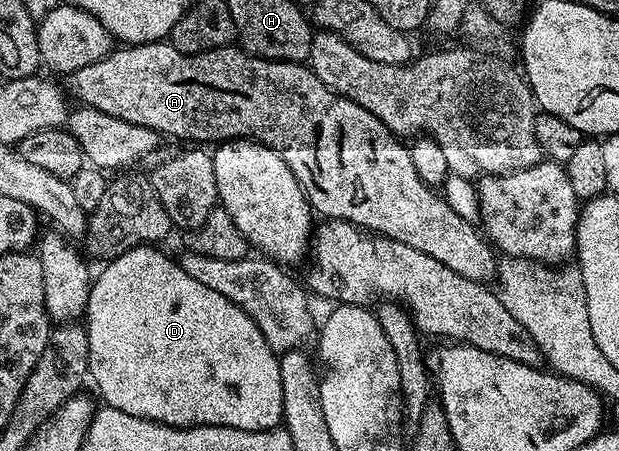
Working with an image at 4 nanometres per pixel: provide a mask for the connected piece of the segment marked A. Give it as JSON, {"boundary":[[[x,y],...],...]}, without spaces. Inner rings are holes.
{"boundary":[[[163,40],[151,41],[145,45],[113,48],[111,53],[107,53],[102,59],[98,59],[98,63],[90,63],[90,67],[78,67],[78,71],[67,74],[66,81],[68,81],[68,85],[66,84],[67,92],[73,98],[76,96],[80,100],[77,102],[81,106],[89,105],[98,111],[106,111],[106,115],[114,115],[114,119],[126,119],[126,123],[134,123],[138,127],[150,127],[165,138],[181,137],[182,140],[188,141],[184,143],[208,143],[204,141],[219,143],[233,139],[259,141],[260,144],[273,149],[278,155],[282,155],[282,159],[286,159],[286,167],[290,167],[290,171],[294,171],[294,179],[298,179],[306,199],[321,218],[349,221],[352,225],[359,225],[361,229],[373,235],[389,237],[391,241],[397,241],[398,243],[406,243],[406,247],[414,247],[414,251],[422,251],[426,255],[430,255],[430,259],[438,259],[438,263],[450,267],[450,271],[454,271],[471,281],[488,283],[491,282],[491,277],[493,280],[497,276],[498,257],[493,246],[485,240],[477,226],[477,230],[472,226],[473,222],[469,218],[458,215],[458,211],[454,211],[454,207],[450,207],[435,188],[429,188],[418,177],[409,146],[405,143],[403,145],[400,142],[403,140],[397,134],[391,133],[382,123],[382,119],[370,115],[370,111],[366,111],[366,107],[358,107],[358,103],[338,95],[332,89],[328,89],[326,83],[322,83],[322,79],[318,79],[318,75],[314,75],[307,64],[299,61],[271,61],[265,57],[255,57],[252,53],[245,53],[243,49],[235,44],[223,45],[221,49],[211,49],[205,53],[183,53],[174,48],[167,40]]]}

